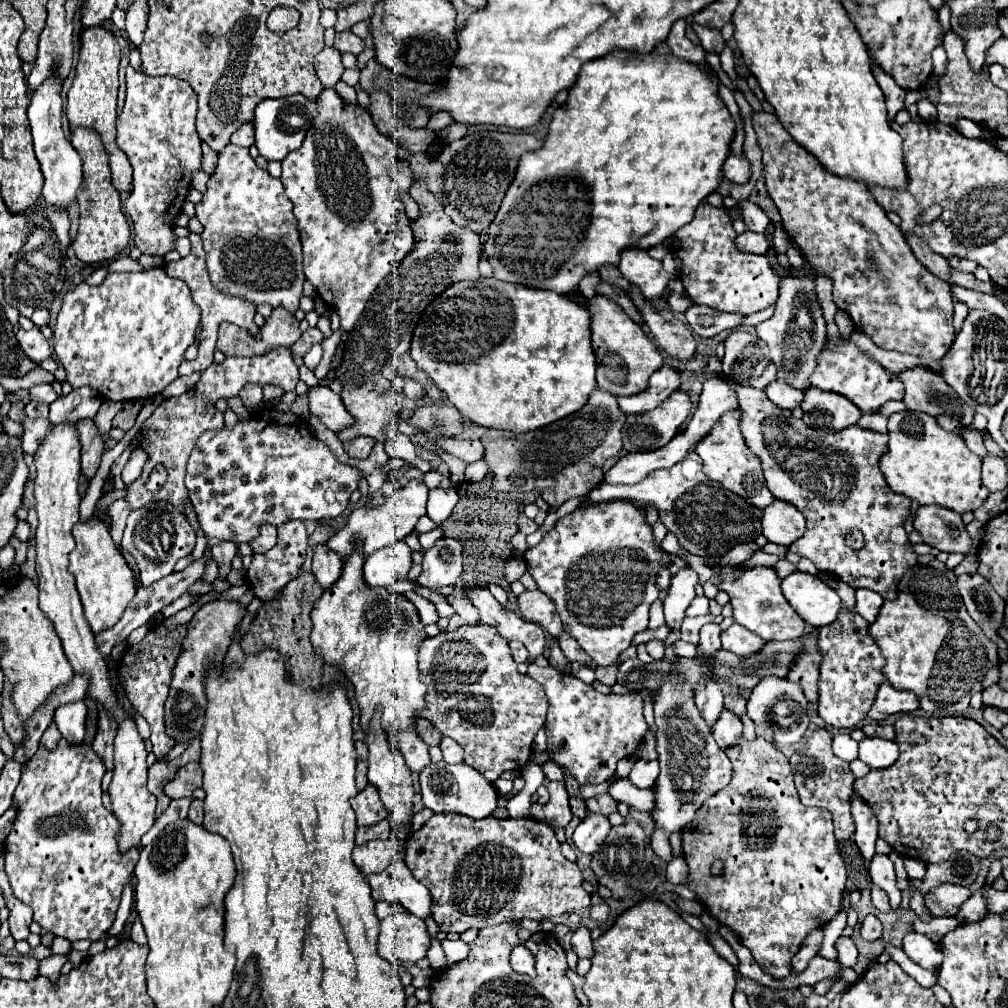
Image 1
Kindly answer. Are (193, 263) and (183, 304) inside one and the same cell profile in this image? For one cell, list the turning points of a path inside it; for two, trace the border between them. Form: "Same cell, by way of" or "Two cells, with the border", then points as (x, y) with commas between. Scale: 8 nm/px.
Two cells, with the border (163, 266), (167, 275), (187, 283), (193, 301), (200, 307), (201, 322), (197, 342)

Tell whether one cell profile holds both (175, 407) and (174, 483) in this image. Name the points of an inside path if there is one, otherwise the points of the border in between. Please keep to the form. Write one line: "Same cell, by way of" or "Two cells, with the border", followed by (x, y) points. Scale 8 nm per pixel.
Same cell, by way of (174, 445)

